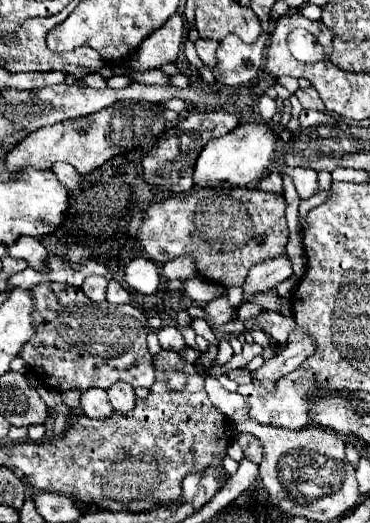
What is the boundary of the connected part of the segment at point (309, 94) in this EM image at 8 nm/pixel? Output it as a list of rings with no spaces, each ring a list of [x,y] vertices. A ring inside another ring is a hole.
[[[310,86],[310,88],[306,88],[306,90],[298,90],[296,92],[296,98],[300,100],[300,104],[302,104],[302,108],[308,108],[308,110],[318,110],[318,112],[326,113],[326,106],[324,106],[324,102],[320,100],[320,96],[318,96],[318,92]]]

